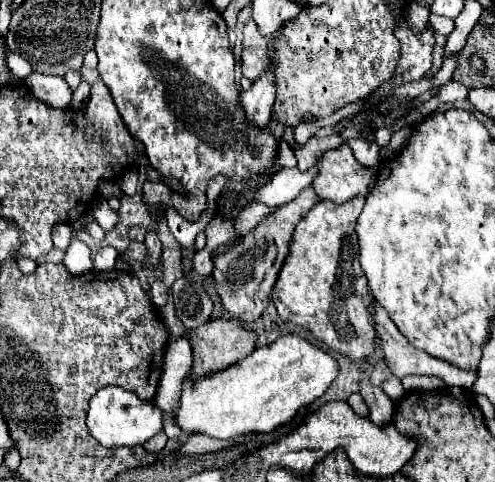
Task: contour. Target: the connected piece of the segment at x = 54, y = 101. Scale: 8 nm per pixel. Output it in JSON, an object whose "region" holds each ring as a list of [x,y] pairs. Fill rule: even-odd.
{"region":[[[31,72],[25,78],[25,84],[33,92],[33,96],[37,96],[53,108],[65,108],[71,104],[73,90],[69,88],[63,76],[45,76],[39,72]]]}

